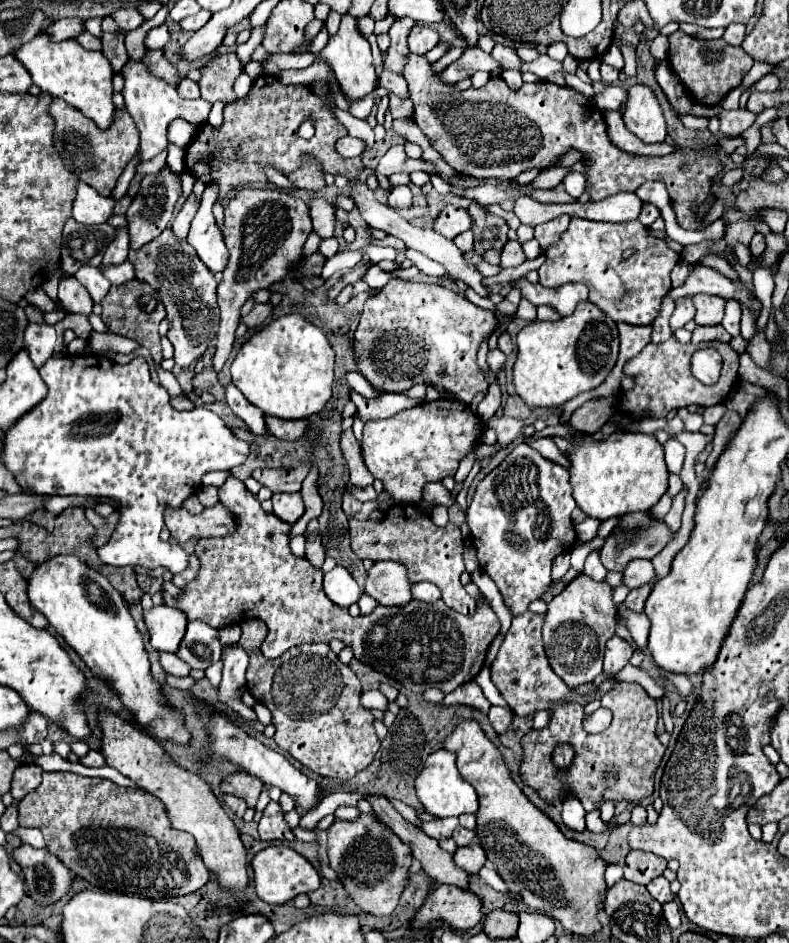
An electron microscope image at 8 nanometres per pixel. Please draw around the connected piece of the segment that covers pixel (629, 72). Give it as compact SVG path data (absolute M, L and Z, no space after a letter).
M622 39L614 41L614 43L620 45L620 51L624 55L624 69L622 69L622 73L627 76L634 76L636 74L636 55L634 55L634 49L628 43L624 43Z

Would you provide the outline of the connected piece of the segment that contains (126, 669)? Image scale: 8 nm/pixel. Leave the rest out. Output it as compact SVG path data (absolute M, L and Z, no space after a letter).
M56 555L34 567L34 573L28 579L28 599L30 605L40 611L82 657L82 661L98 677L114 685L122 703L126 703L126 709L130 709L142 725L148 725L148 729L160 739L176 743L186 743L190 739L190 733L182 727L180 715L166 707L162 691L150 675L150 661L144 651L142 635L128 613L126 601L104 575L82 565L74 555Z

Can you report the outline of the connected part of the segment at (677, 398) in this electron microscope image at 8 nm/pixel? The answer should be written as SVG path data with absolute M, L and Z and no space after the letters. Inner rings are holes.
M670 337L660 345L648 343L646 349L642 349L636 357L628 361L628 365L624 367L624 373L634 377L636 387L632 391L624 391L618 397L620 409L624 413L652 413L654 417L666 417L668 411L676 407L688 407L688 405L714 407L722 403L730 395L734 381L738 377L738 353L728 343L722 343L722 341L706 341L704 345L702 343L692 345L692 343L680 343L674 337ZM700 347L714 347L724 359L722 375L716 385L710 385L710 387L700 385L700 381L690 373L690 357Z

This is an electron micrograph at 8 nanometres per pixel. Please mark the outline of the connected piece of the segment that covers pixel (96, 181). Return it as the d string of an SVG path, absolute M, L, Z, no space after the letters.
M58 97L52 99L48 113L54 119L54 147L64 165L76 173L78 179L94 187L102 197L108 197L116 185L116 179L138 151L138 129L128 111L118 109L114 115L116 119L108 129L100 129L92 119L84 117L80 111L74 111L74 107L66 105L64 99Z

